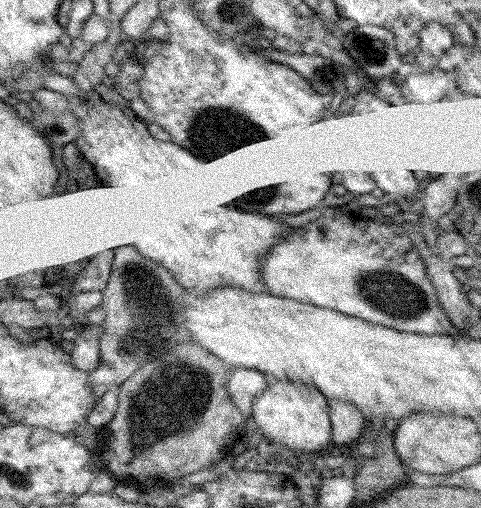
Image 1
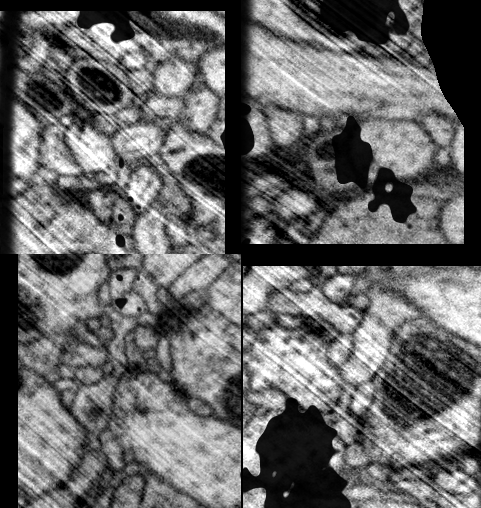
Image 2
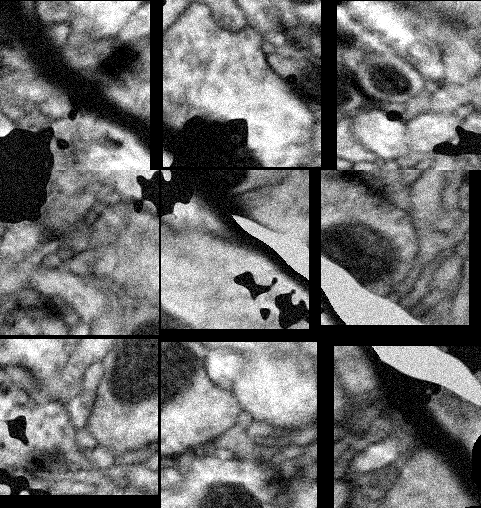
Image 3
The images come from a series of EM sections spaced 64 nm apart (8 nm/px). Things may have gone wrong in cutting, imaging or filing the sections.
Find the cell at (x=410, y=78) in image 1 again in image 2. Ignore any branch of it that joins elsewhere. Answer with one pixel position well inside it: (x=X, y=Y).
(x=142, y=139)

